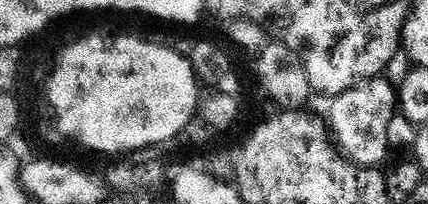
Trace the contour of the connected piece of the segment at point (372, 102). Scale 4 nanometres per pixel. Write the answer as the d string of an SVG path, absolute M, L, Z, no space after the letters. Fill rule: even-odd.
M385 76L370 77L342 93L329 98L328 128L339 150L351 161L367 167L378 167L388 153L388 121L396 112L396 89Z

